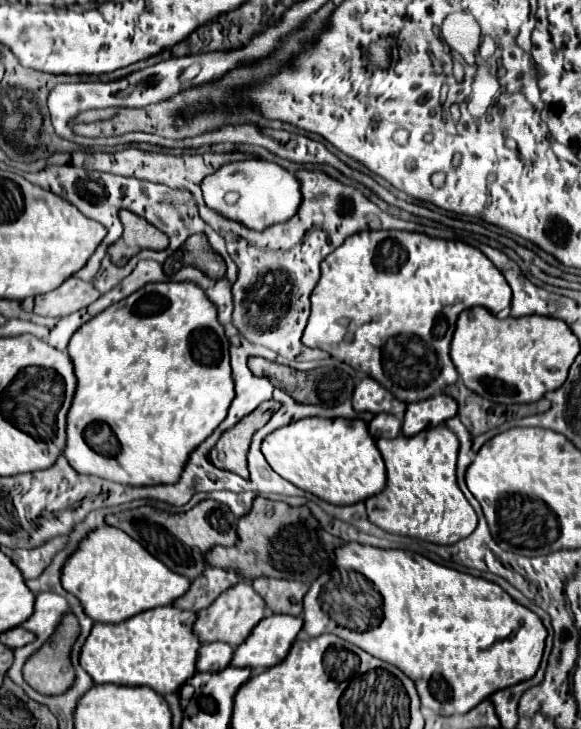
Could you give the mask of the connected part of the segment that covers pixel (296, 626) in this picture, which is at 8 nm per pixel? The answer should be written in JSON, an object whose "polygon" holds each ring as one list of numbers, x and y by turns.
{"polygon":[[266,616,260,620,250,636,234,648,232,666,270,668,282,662,302,628,302,618,296,616]]}

